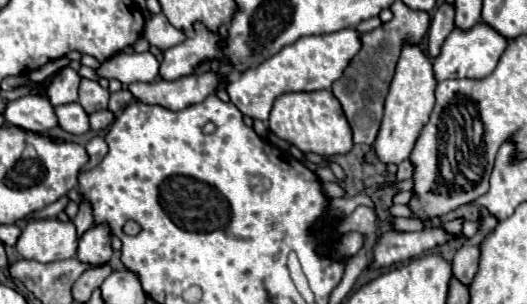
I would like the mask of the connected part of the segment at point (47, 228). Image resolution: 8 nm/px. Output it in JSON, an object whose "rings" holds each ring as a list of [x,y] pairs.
{"rings":[[[36,219],[24,227],[16,251],[24,259],[36,259],[40,263],[68,259],[78,251],[78,233],[72,221]]]}

